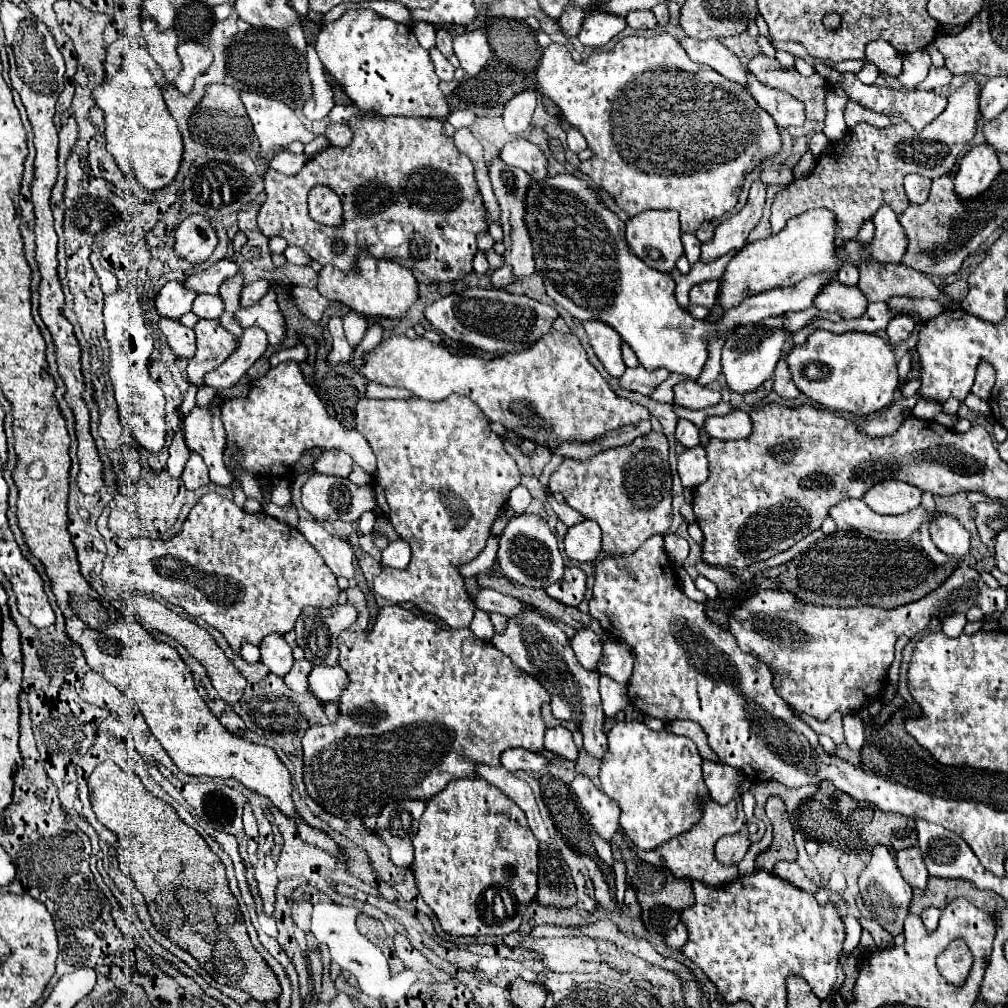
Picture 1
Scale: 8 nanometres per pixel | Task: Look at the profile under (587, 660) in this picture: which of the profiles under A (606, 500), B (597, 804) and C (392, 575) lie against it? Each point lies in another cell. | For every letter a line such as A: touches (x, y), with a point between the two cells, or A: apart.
A: apart
B: apart
C: apart

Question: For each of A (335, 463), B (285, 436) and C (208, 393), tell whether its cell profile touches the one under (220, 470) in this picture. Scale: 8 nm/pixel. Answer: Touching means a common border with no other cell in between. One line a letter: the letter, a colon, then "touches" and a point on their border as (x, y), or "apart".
A: apart
B: touches (225, 432)
C: touches (205, 405)

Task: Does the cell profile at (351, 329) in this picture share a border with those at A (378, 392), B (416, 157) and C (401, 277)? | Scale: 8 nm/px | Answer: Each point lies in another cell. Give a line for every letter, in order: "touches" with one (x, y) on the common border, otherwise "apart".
A: apart
B: apart
C: touches (358, 312)

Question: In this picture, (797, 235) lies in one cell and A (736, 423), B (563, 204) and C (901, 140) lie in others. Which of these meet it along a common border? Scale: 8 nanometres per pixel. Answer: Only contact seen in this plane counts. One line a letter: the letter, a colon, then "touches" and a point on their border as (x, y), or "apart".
A: apart
B: touches (781, 287)
C: touches (816, 208)

